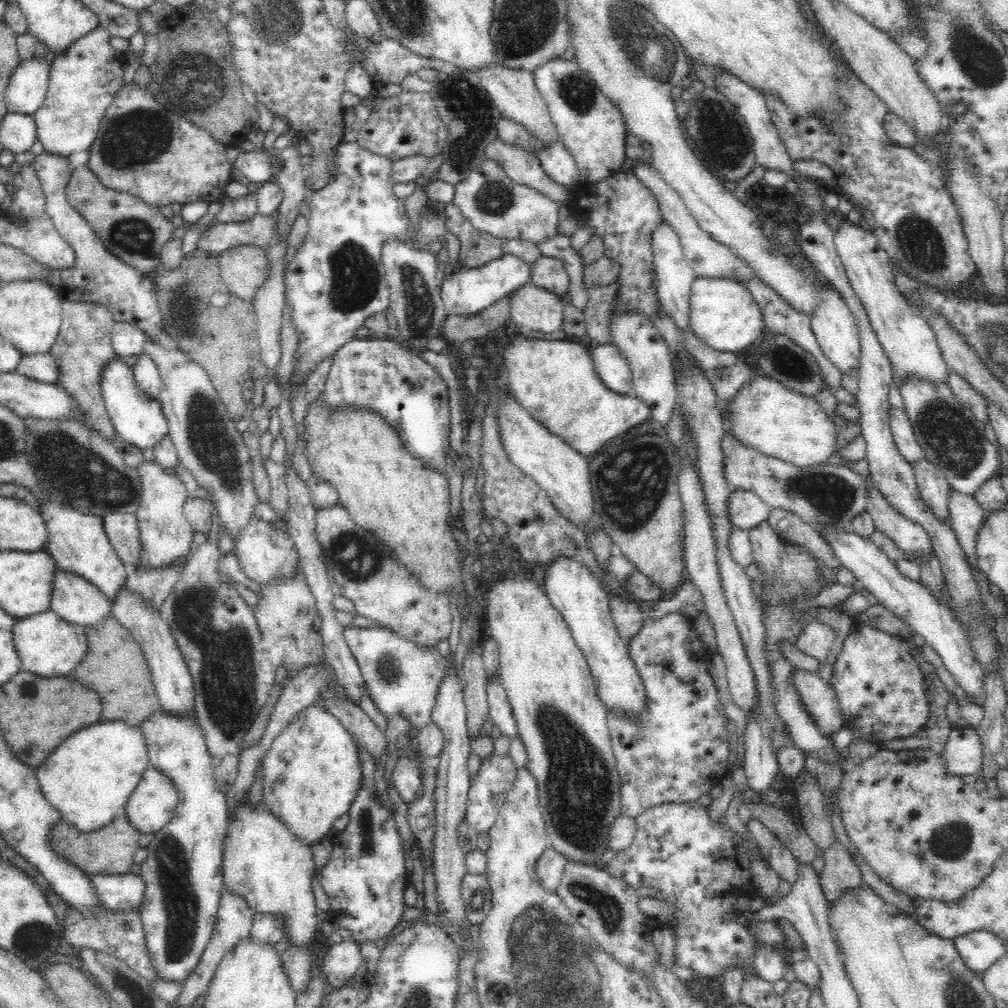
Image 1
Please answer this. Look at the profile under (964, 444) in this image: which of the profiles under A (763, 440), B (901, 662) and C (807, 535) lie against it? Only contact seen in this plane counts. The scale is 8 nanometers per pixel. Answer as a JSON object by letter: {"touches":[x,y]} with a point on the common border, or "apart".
{"A":"apart","B":"apart","C":"apart"}

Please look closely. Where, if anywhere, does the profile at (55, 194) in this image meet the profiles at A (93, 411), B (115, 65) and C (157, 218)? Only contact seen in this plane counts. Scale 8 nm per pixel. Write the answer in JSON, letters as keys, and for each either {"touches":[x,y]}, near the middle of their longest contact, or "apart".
{"A":{"touches":[92,302]},"B":{"touches":[55,153]},"C":{"touches":[95,231]}}

